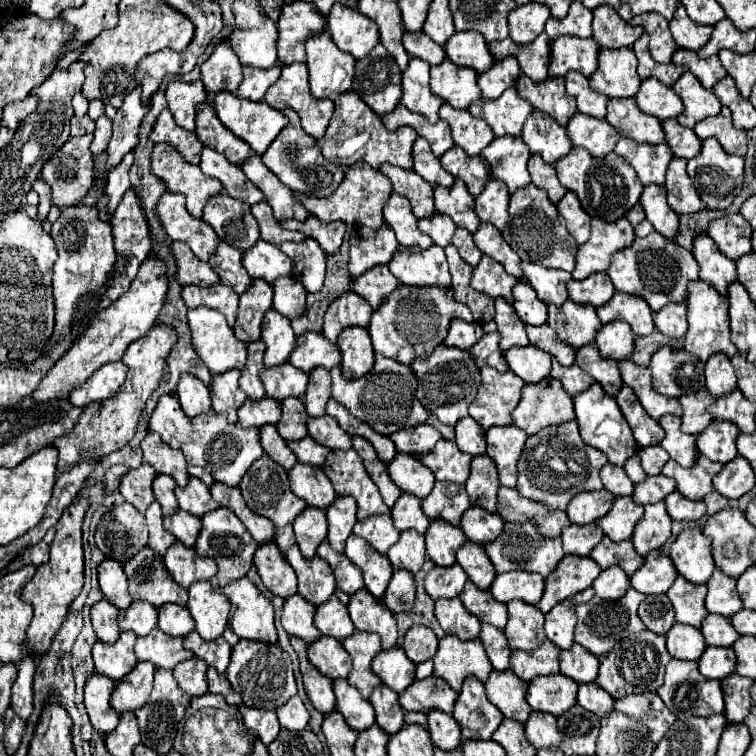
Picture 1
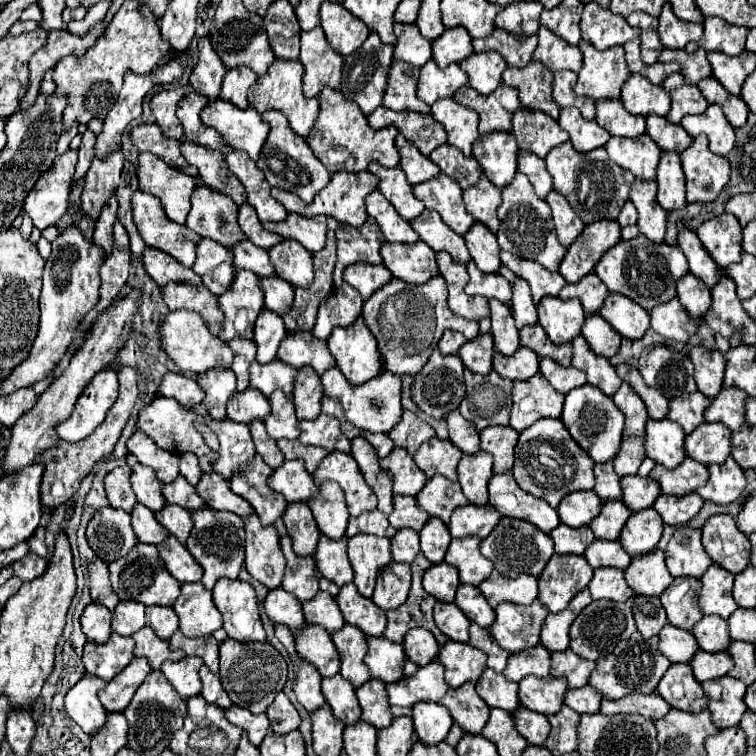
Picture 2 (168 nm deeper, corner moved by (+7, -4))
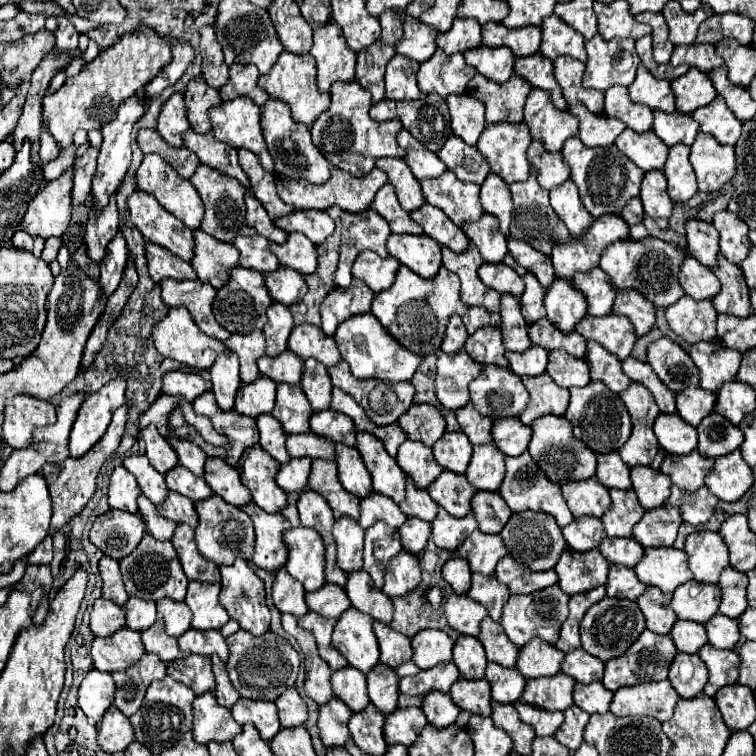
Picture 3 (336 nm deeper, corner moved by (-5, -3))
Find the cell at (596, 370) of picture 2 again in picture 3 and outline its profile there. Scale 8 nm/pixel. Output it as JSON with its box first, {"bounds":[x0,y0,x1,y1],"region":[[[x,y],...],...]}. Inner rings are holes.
{"bounds":[586,342,630,392],"region":[[[588,342],[588,354],[586,354],[586,362],[590,364],[590,374],[592,380],[604,382],[612,392],[622,392],[628,388],[630,380],[626,378],[626,374],[622,372],[622,364],[616,356],[608,354],[600,344],[596,342]]]}

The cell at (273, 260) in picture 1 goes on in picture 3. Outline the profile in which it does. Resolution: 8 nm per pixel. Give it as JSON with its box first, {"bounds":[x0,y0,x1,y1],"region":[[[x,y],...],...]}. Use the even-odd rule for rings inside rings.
{"bounds":[234,236,278,274],"region":[[[236,236],[234,246],[240,248],[240,266],[252,268],[262,274],[278,270],[278,258],[270,252],[270,242],[262,236],[250,238],[250,236]]]}

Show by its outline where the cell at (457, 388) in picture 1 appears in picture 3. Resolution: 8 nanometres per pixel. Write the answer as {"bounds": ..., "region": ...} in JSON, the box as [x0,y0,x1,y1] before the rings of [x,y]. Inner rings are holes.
{"bounds":[436,350,482,410],"region":[[[466,350],[456,354],[438,354],[436,396],[448,410],[458,410],[470,402],[468,384],[480,374],[482,366],[470,358]]]}

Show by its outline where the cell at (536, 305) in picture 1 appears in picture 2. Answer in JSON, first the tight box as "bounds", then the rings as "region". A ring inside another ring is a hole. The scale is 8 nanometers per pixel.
{"bounds":[510,277,538,329],"region":[[[516,277],[516,281],[512,283],[512,299],[510,299],[510,309],[516,321],[516,327],[522,329],[524,325],[530,323],[538,323],[538,313],[536,313],[536,305],[532,301],[530,295],[530,287],[528,283],[524,283],[524,279]]]}

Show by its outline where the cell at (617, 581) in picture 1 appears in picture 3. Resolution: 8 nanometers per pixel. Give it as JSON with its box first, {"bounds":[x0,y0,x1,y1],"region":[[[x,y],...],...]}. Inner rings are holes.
{"bounds":[606,566,646,602],"region":[[[610,566],[608,580],[606,580],[608,596],[612,598],[624,598],[636,602],[636,598],[646,590],[646,584],[642,584],[632,568],[626,566]]]}

